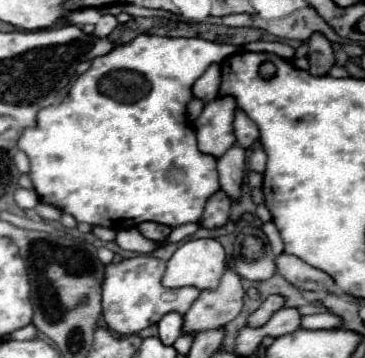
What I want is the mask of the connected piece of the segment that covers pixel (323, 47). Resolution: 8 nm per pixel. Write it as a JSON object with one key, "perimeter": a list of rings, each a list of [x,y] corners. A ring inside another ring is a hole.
{"perimeter":[[[314,32],[308,40],[310,44],[310,52],[308,52],[308,60],[310,60],[310,72],[314,76],[324,76],[330,72],[330,68],[334,66],[334,50],[330,40],[320,34]]]}

